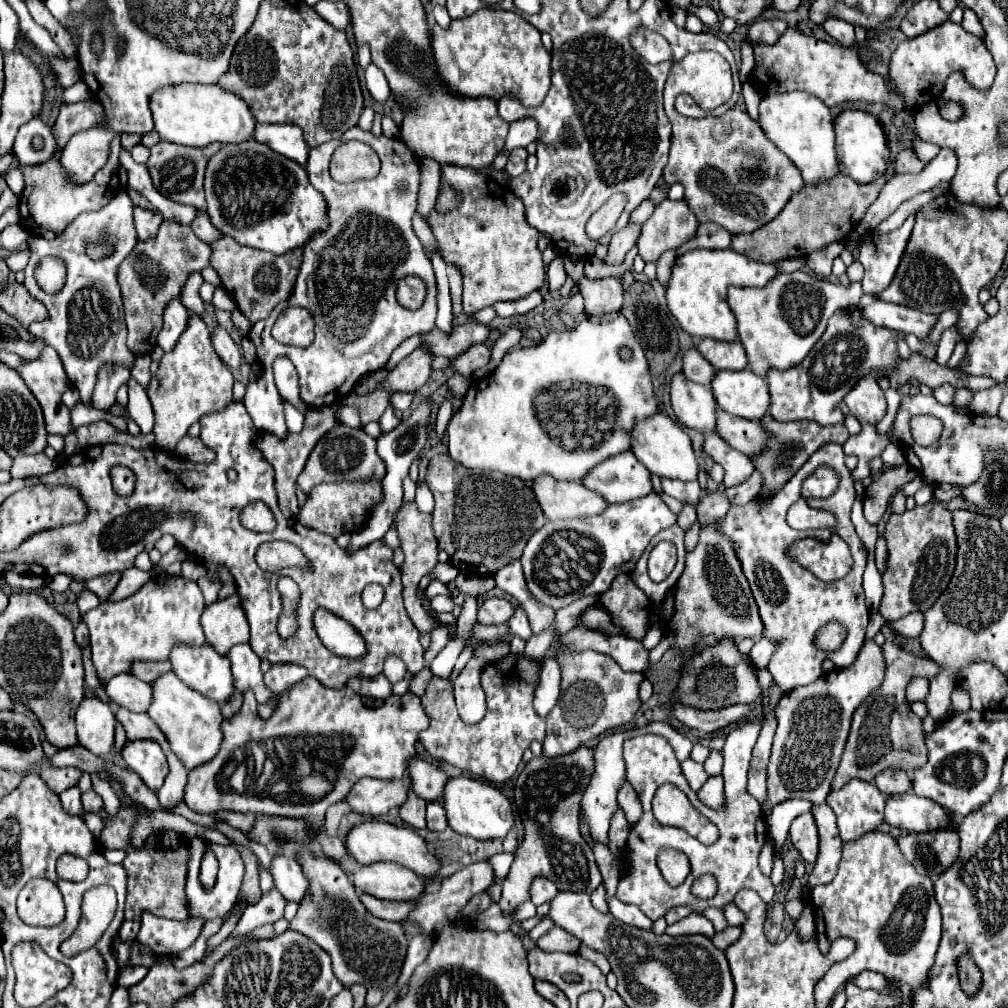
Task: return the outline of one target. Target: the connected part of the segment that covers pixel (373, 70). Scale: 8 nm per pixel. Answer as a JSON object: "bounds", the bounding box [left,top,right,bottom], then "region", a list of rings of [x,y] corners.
{"bounds":[366,64,392,102],"region":[[[370,64],[366,68],[366,88],[368,88],[368,92],[372,94],[372,98],[376,102],[386,102],[390,98],[390,94],[392,94],[390,88],[388,88],[386,76],[374,64]]]}

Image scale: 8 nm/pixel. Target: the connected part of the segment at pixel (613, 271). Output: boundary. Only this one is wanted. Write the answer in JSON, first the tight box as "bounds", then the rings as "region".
{"bounds":[584,245,638,280],"region":[[[637,245],[626,254],[624,262],[619,265],[606,265],[596,257],[585,261],[584,273],[590,280],[602,279],[611,276],[622,276],[626,271],[632,270],[635,256],[638,254]]]}

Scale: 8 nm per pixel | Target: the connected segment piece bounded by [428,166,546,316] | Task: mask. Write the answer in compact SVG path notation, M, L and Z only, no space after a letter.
M442 166L442 180L446 180L456 190L462 190L464 200L458 210L448 212L448 214L438 214L436 210L432 210L428 222L438 240L444 262L456 264L462 270L464 314L470 316L476 310L486 308L498 300L518 300L518 298L528 296L534 290L540 290L540 286L544 284L546 272L544 272L544 264L542 264L542 252L536 248L538 230L528 226L528 222L524 218L524 206L520 204L520 200L512 192L506 194L504 184L498 184L488 176L476 174L472 168Z

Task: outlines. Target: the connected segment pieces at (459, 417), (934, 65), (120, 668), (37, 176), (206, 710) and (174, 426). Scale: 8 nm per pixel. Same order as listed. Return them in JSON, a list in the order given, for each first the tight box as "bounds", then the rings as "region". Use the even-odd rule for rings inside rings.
[{"bounds":[448,312,658,480],"region":[[[612,312],[612,314],[602,314],[602,316],[588,316],[586,320],[582,320],[574,330],[564,330],[564,332],[550,332],[546,340],[542,340],[540,344],[528,346],[528,348],[514,348],[508,354],[505,354],[500,364],[500,368],[496,372],[492,372],[488,376],[488,380],[478,380],[474,382],[468,392],[464,394],[464,404],[462,408],[452,416],[452,420],[448,422],[448,450],[450,456],[460,462],[462,466],[470,468],[470,470],[498,470],[506,476],[516,476],[520,480],[534,480],[540,474],[550,474],[556,480],[580,480],[590,468],[594,468],[598,462],[626,452],[630,450],[630,432],[632,432],[632,424],[636,418],[646,418],[658,412],[658,402],[654,398],[654,390],[652,390],[652,382],[650,382],[650,372],[648,372],[648,364],[644,358],[644,352],[640,348],[640,344],[636,342],[632,328],[628,324],[628,320],[620,314],[620,312]],[[620,348],[628,348],[632,352],[630,360],[620,358]]]},{"bounds":[890,20,996,112],"region":[[[946,20],[944,24],[920,34],[918,38],[900,42],[890,60],[890,80],[896,86],[896,90],[904,96],[906,108],[910,112],[918,110],[920,106],[924,106],[932,100],[938,100],[944,80],[956,70],[964,72],[964,78],[976,90],[990,88],[994,74],[996,74],[992,54],[984,46],[982,38],[966,32],[960,24],[956,24],[952,20]]]},{"bounds":[84,576,206,684],"region":[[[154,576],[134,596],[120,602],[102,602],[98,608],[84,614],[90,628],[92,660],[100,682],[106,684],[112,676],[128,672],[134,660],[166,660],[176,640],[188,644],[204,644],[200,616],[206,602],[198,584],[184,576]]]},{"bounds":[20,138,120,232],"region":[[[120,138],[112,140],[112,150],[110,150],[110,160],[106,162],[104,168],[100,168],[94,178],[88,184],[76,186],[66,182],[64,172],[60,172],[60,164],[58,164],[58,156],[42,166],[26,166],[22,168],[24,172],[24,180],[26,180],[26,188],[20,196],[20,222],[30,230],[30,232],[64,232],[64,228],[68,224],[72,224],[72,220],[76,220],[76,216],[80,216],[82,212],[92,212],[92,210],[100,210],[104,208],[112,196],[116,196],[116,192],[120,190],[120,180],[118,180],[118,154],[120,154]]]},{"bounds":[148,672,222,770],"region":[[[172,672],[162,674],[160,680],[154,680],[150,684],[150,688],[152,688],[152,704],[148,706],[148,716],[166,734],[172,750],[186,764],[186,768],[192,770],[198,764],[214,758],[220,748],[220,742],[222,742],[220,704],[200,696],[200,692],[188,688]]]},{"bounds":[148,312,233,450],"region":[[[190,312],[188,328],[182,332],[176,348],[170,354],[162,356],[156,378],[148,388],[148,396],[156,414],[156,424],[152,430],[156,436],[156,446],[174,450],[180,438],[186,436],[188,428],[198,422],[200,416],[216,412],[233,400],[233,384],[232,372],[218,358],[210,344],[210,332],[206,322],[198,314]]]}]

